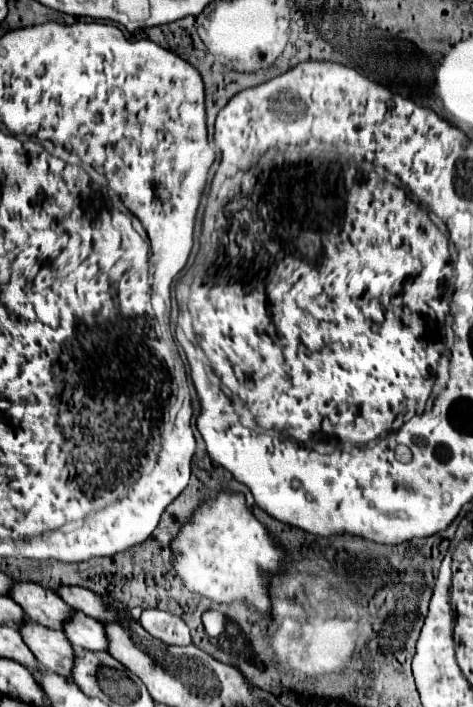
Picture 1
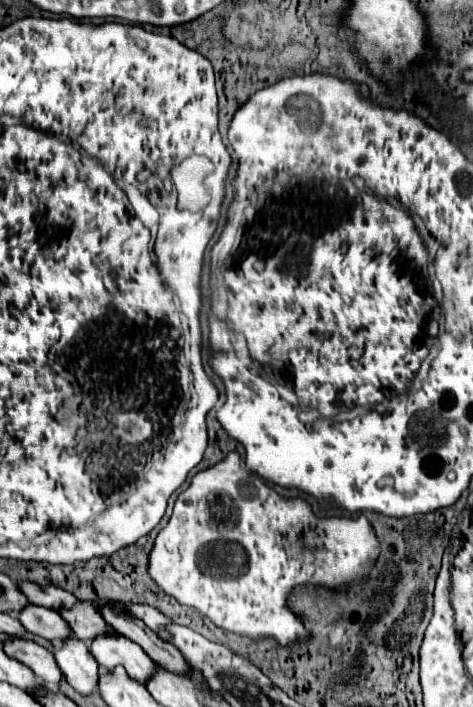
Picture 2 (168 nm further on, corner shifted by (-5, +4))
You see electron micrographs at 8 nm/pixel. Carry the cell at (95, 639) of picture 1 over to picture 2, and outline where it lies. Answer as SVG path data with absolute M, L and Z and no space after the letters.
M115 633L115 637L95 637L95 641L91 641L91 653L101 669L123 665L129 677L137 679L139 683L145 683L147 677L155 671L151 657L147 657L147 653L139 649L139 645L127 641L119 633Z

